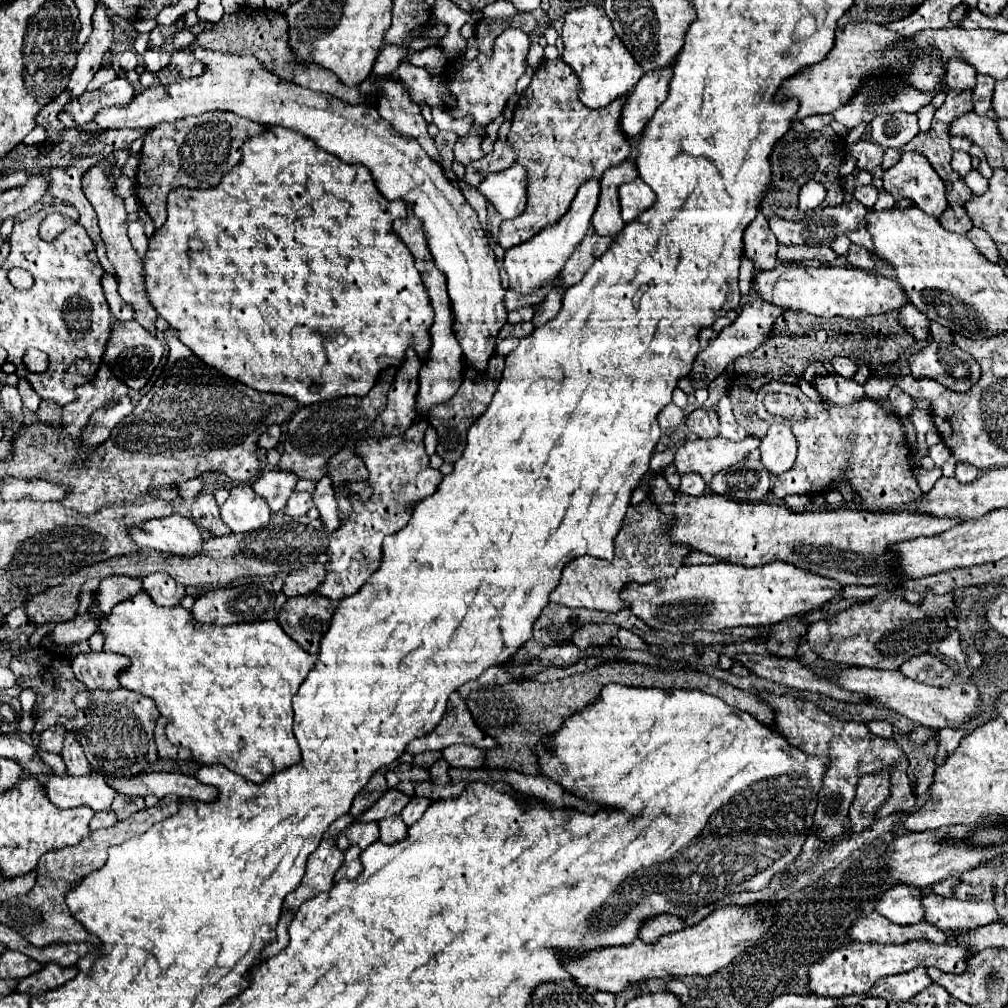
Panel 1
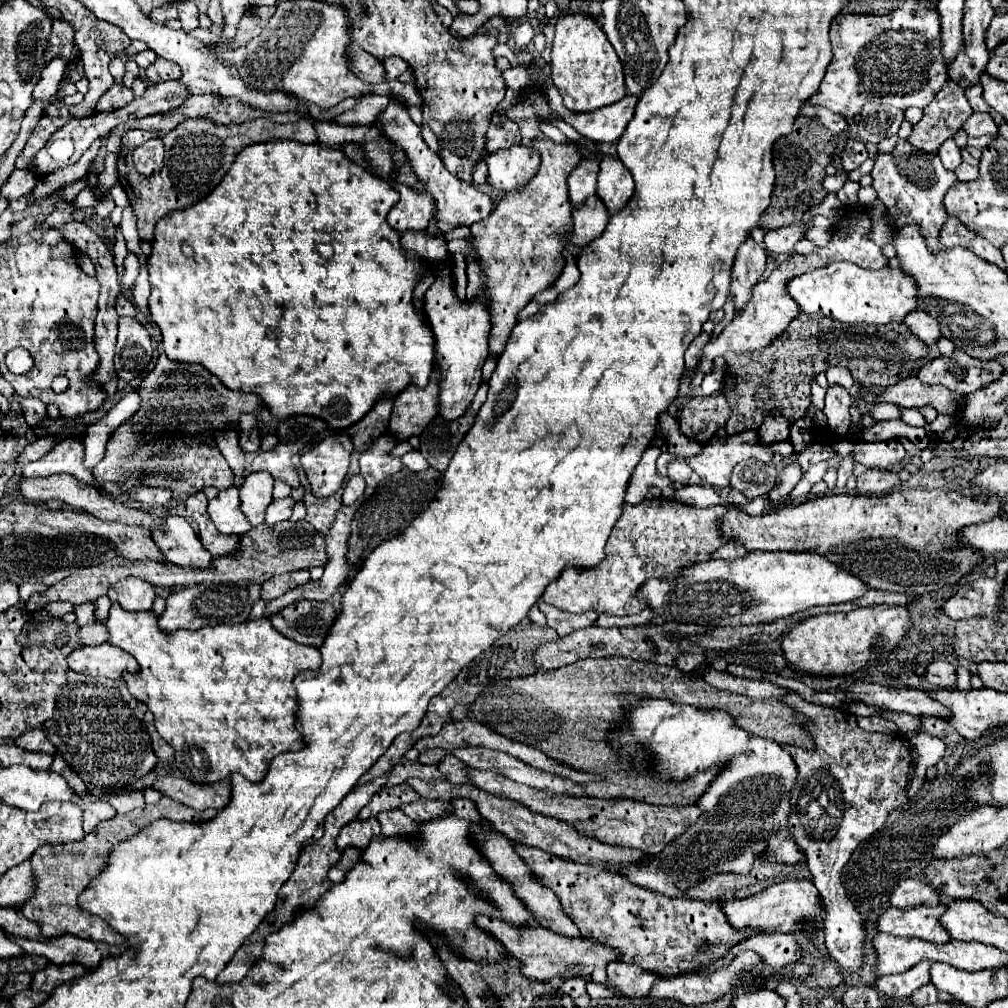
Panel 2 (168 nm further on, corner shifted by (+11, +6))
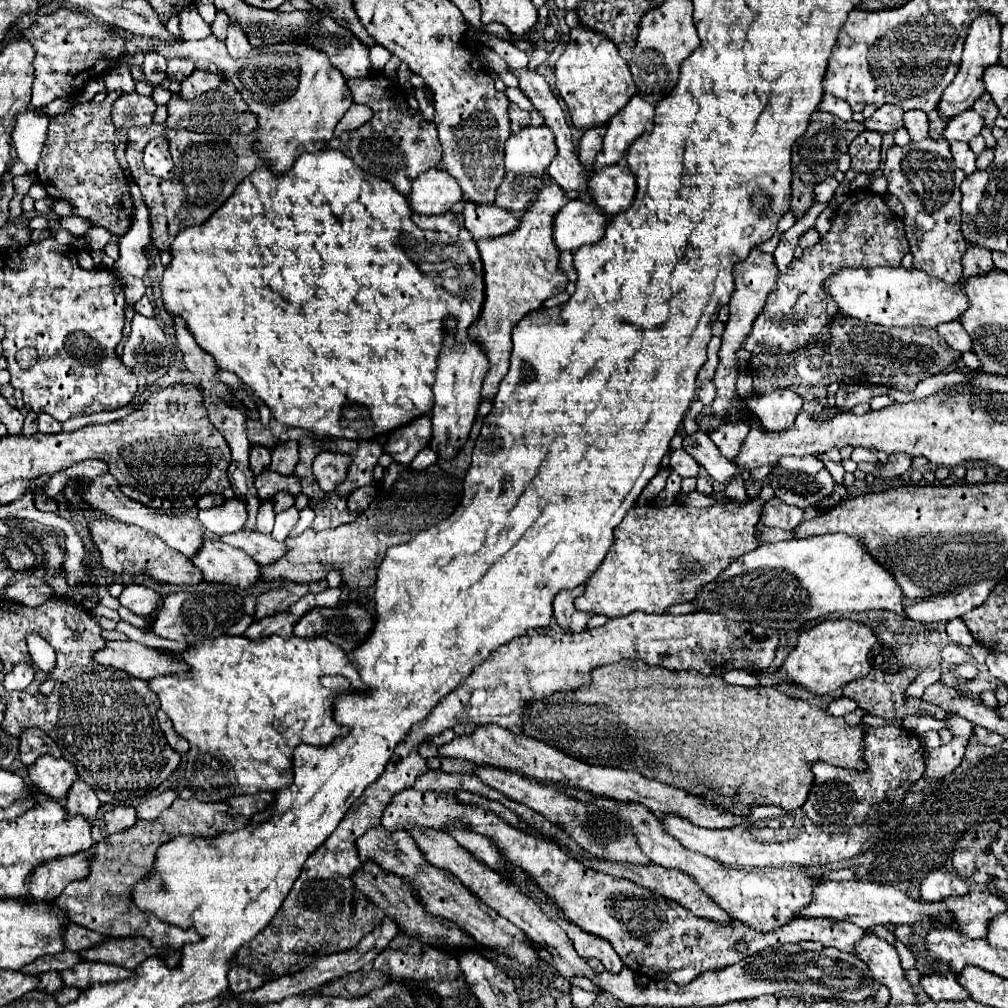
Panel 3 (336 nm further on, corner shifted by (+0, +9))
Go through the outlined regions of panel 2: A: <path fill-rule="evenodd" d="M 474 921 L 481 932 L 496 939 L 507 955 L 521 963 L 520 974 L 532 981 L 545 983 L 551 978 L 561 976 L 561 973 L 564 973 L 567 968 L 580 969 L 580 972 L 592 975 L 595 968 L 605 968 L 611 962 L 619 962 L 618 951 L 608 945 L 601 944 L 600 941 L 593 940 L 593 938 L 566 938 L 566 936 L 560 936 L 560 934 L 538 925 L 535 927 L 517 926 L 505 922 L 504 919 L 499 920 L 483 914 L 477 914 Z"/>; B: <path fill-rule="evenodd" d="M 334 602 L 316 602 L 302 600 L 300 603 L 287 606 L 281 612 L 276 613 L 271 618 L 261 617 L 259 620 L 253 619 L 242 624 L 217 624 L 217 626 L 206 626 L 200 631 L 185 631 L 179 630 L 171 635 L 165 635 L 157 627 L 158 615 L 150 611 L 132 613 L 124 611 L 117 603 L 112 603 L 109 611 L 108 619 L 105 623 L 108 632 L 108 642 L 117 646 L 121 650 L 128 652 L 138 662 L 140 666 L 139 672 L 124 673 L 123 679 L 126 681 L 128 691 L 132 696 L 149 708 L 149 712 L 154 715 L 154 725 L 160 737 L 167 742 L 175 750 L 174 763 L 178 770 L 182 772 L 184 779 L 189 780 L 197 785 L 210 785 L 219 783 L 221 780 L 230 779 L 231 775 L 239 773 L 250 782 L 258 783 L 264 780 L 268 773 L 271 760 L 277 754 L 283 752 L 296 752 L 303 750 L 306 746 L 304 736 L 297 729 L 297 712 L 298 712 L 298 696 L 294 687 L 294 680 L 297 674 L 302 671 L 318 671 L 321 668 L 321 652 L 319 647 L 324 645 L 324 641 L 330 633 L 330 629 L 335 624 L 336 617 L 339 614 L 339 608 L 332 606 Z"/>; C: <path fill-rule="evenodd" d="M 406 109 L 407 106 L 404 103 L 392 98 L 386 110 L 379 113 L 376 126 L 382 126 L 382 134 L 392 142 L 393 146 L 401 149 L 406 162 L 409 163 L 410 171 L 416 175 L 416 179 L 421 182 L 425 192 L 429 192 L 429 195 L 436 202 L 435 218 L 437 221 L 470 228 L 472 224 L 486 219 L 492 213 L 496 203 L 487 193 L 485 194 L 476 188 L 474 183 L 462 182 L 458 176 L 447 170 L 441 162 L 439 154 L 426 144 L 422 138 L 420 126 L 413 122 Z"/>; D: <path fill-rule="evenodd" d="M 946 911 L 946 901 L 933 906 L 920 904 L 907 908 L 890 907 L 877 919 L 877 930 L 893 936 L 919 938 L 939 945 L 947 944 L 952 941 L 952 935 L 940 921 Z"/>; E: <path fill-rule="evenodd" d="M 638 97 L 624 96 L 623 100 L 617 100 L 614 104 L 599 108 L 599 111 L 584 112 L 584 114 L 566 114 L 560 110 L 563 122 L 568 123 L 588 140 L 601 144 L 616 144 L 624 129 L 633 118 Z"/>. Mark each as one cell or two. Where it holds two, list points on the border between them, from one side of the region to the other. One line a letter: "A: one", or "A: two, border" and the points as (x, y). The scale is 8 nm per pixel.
A: one
B: two, border (269, 618), (268, 620), (271, 625), (281, 634), (299, 643), (318, 647)
C: one
D: one
E: one

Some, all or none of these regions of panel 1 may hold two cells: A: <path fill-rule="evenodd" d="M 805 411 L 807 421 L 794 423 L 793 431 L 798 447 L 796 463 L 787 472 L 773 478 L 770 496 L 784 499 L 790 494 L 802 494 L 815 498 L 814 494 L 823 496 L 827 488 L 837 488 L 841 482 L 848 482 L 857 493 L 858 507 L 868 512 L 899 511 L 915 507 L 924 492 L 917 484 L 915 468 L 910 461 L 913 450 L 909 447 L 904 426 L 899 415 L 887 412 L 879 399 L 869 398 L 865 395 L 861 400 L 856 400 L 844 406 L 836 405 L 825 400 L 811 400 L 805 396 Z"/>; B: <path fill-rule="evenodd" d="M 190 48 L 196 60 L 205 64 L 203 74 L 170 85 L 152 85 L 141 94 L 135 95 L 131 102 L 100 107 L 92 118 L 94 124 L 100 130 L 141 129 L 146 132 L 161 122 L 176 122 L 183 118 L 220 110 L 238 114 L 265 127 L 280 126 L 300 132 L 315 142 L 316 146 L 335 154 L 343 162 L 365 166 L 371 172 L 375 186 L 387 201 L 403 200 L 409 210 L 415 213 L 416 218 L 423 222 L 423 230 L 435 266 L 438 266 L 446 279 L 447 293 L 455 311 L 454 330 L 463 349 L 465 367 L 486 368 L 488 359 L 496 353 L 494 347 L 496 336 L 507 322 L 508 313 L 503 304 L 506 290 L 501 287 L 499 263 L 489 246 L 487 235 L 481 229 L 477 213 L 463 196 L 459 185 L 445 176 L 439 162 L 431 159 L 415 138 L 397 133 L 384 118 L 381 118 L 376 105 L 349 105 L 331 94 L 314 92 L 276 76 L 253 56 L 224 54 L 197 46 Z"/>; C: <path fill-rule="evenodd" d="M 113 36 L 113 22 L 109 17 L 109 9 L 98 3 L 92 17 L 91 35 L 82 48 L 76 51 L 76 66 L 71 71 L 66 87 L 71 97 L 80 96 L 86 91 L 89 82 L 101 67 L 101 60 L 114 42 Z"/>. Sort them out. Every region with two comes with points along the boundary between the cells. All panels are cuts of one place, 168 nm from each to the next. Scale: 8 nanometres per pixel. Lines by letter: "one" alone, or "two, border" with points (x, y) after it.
A: one
B: one
C: one

